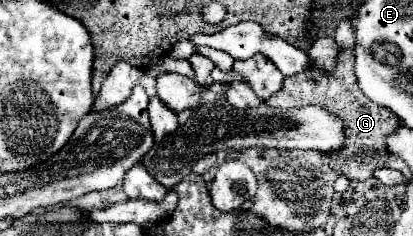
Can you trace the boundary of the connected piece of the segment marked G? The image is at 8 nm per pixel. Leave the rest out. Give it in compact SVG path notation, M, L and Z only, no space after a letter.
M345 49L339 53L339 65L333 73L325 73L317 67L309 67L307 71L303 71L299 75L285 77L279 93L269 97L265 103L269 107L283 107L283 109L321 105L329 113L341 117L345 121L345 135L347 135L345 147L341 151L327 153L325 157L329 157L329 163L339 167L345 177L365 181L373 175L373 169L385 167L385 161L389 157L389 151L385 147L385 139L397 129L397 115L393 111L369 101L361 93L361 89L357 87L357 81L355 81L353 63L355 63L353 51Z

